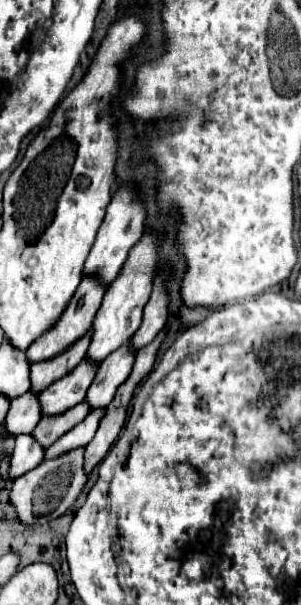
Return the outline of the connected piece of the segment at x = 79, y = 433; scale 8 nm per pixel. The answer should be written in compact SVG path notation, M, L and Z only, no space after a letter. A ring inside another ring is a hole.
M93 408L83 422L79 422L73 430L69 430L67 434L63 434L53 446L49 446L45 450L45 458L55 458L57 454L65 454L65 450L73 450L77 446L85 446L93 434L99 428L101 418L105 416L105 408Z

